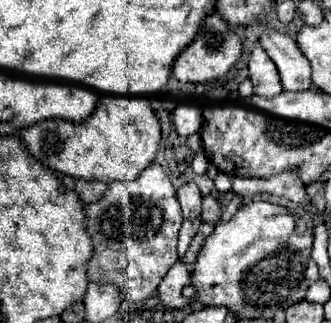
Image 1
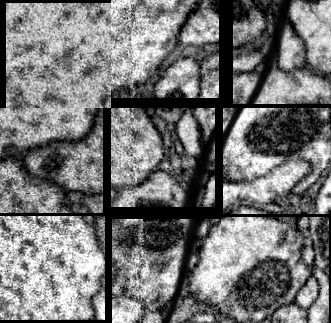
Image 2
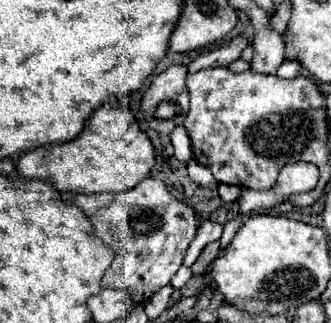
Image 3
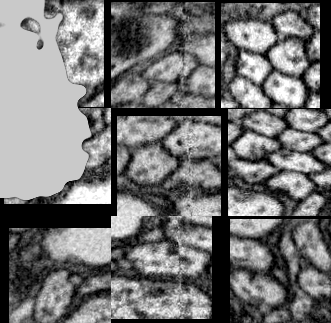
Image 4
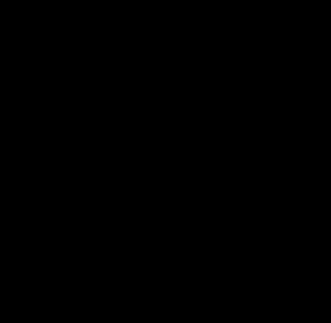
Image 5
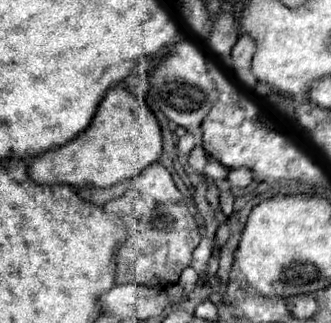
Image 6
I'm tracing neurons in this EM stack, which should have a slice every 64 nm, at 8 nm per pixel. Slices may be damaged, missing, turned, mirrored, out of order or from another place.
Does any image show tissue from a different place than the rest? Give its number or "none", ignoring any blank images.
4

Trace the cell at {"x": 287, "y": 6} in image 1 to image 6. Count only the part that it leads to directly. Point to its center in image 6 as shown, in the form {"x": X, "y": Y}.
{"x": 243, "y": 52}

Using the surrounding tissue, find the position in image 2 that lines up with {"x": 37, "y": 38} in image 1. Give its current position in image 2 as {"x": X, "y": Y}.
{"x": 54, "y": 25}

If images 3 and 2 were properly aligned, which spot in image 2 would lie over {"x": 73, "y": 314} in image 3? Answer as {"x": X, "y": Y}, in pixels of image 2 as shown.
{"x": 79, "y": 313}

